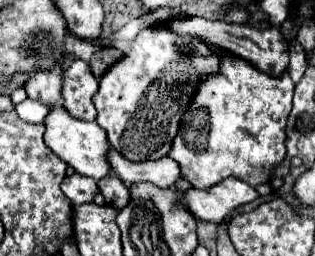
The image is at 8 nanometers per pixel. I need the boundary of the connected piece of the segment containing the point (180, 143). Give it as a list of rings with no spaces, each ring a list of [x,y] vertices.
[[[225,54],[221,60],[221,70],[205,78],[199,94],[189,104],[185,118],[181,120],[181,130],[173,140],[173,148],[169,156],[179,162],[181,178],[187,180],[193,188],[207,190],[221,180],[233,176],[249,186],[259,186],[269,182],[273,170],[285,160],[285,122],[291,110],[295,84],[285,72],[283,78],[273,78],[255,66],[249,66],[245,60]]]

